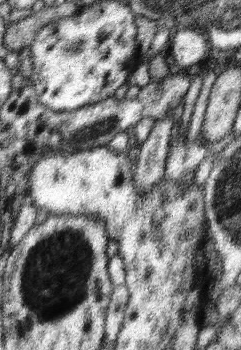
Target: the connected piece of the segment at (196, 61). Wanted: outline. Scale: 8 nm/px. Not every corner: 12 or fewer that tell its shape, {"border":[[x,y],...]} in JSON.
{"border":[[196,29],[172,33],[175,64],[192,71],[205,65],[208,39]]}

